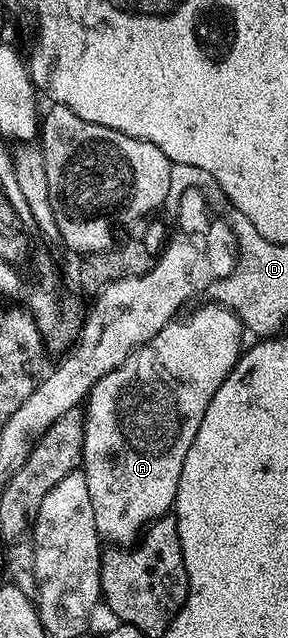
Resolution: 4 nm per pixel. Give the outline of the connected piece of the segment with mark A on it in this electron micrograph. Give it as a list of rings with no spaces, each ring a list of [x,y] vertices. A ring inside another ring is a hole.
[[[212,301],[206,303],[185,319],[173,319],[149,343],[136,348],[118,369],[106,373],[106,377],[93,385],[83,404],[84,440],[79,462],[93,509],[93,525],[105,544],[131,544],[152,520],[173,510],[178,477],[182,477],[182,461],[186,461],[194,433],[202,425],[206,405],[210,405],[218,385],[222,385],[242,354],[242,324],[235,313]]]

